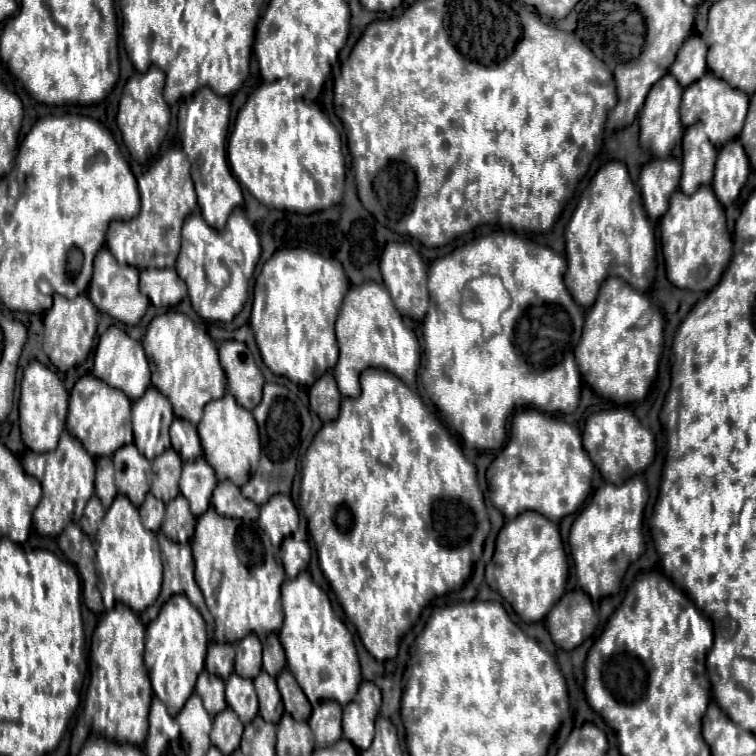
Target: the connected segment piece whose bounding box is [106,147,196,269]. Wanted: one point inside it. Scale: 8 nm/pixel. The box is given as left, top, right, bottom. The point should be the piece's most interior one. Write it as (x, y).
(152, 239)

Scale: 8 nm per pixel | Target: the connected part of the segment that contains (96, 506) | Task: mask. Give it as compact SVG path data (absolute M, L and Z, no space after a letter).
M92 495L92 499L88 501L88 505L86 505L86 509L84 509L84 517L82 517L82 521L80 521L80 527L90 535L90 537L94 537L96 535L96 525L98 525L98 521L104 517L104 507L102 507L102 503L100 503L100 499L96 497L96 495Z

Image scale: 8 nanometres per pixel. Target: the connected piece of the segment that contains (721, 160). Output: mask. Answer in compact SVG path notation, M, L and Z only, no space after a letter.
M738 139L726 143L720 149L712 189L722 205L730 205L736 201L740 189L744 187L750 173L750 163L744 153L744 147Z

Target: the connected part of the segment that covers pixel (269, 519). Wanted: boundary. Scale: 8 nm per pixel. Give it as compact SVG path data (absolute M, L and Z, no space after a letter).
M274 495L260 507L260 529L270 537L274 547L280 547L284 537L290 537L298 529L298 511L288 495Z

